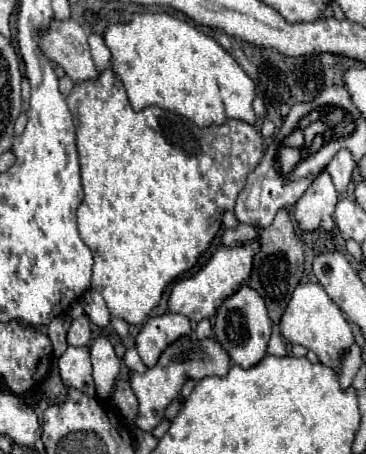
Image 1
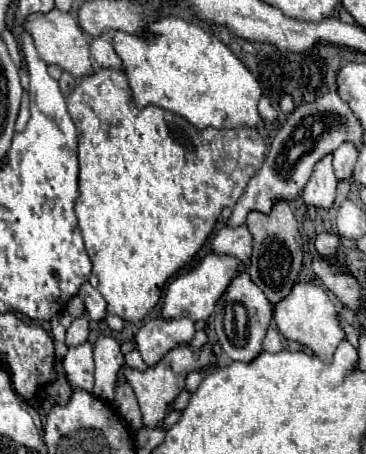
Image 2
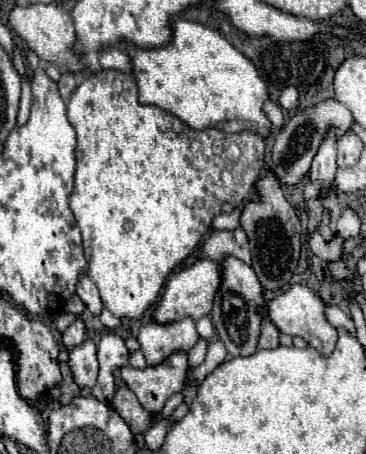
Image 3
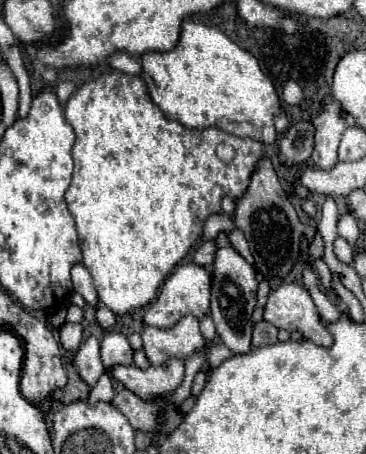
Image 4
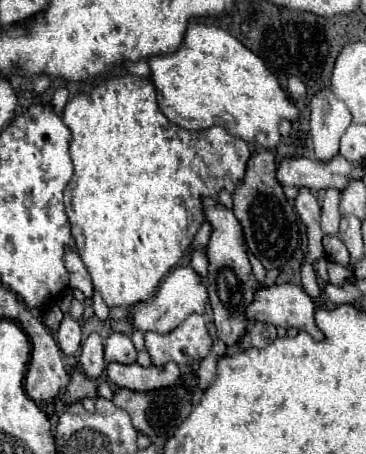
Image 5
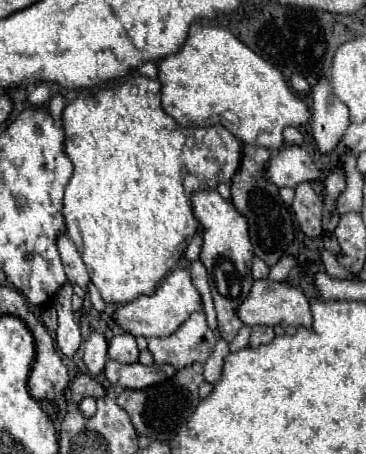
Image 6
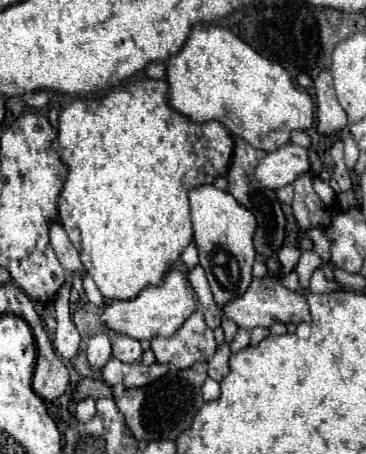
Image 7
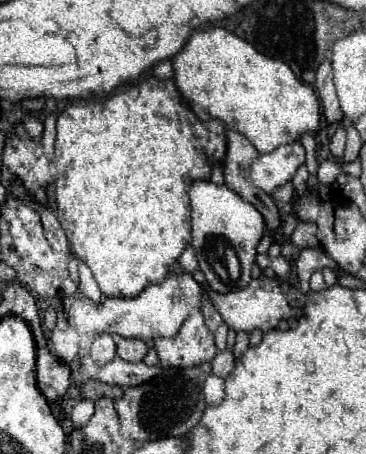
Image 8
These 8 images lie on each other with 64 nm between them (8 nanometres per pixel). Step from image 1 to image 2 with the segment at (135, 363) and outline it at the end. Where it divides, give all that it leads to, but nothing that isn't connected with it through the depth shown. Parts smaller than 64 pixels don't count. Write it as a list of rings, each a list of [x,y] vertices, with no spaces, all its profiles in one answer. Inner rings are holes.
[[[134,348],[132,352],[128,352],[124,358],[126,358],[126,364],[128,364],[130,368],[136,368],[136,370],[140,370],[140,372],[144,372],[144,370],[148,368],[148,366],[144,364],[144,360],[140,358],[140,354],[138,354],[136,348]]]

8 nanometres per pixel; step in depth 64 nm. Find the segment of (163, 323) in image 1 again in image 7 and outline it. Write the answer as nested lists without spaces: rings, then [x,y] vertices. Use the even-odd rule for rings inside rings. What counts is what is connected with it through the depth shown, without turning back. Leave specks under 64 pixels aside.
[[[194,312],[170,338],[154,338],[152,352],[158,364],[170,364],[178,370],[192,366],[194,362],[210,360],[218,344],[214,332],[206,326],[202,312]]]

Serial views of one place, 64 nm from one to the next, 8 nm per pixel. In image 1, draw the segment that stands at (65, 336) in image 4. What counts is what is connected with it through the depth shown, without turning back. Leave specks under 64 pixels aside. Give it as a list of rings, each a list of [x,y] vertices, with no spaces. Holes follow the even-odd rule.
[[[86,316],[74,318],[68,330],[68,344],[70,346],[88,346],[90,344],[90,320]]]

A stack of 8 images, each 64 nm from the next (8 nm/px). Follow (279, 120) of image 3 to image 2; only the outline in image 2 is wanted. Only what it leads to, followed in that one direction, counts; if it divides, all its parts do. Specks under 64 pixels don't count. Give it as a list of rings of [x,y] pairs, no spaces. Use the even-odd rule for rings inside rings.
[[[263,96],[259,100],[258,111],[260,116],[265,119],[268,124],[275,125],[275,123],[277,123],[278,112],[271,105],[271,102],[267,97]]]

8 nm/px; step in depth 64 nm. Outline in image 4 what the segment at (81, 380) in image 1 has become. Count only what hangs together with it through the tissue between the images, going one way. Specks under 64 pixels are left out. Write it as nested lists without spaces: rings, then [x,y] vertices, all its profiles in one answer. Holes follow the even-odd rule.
[[[90,336],[80,348],[78,352],[74,354],[74,364],[78,368],[78,374],[80,378],[92,388],[96,382],[98,382],[98,352],[100,350],[100,342]]]

